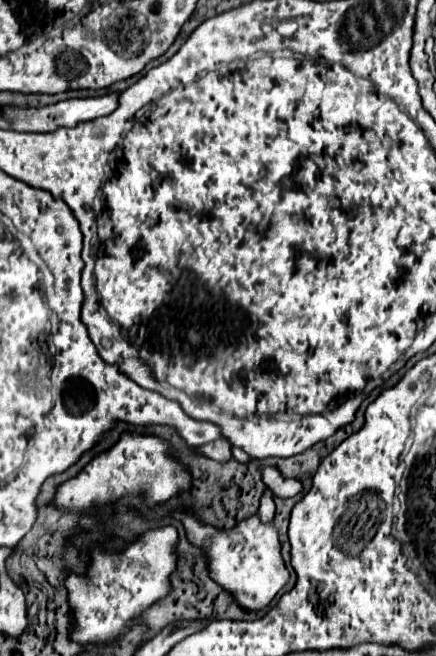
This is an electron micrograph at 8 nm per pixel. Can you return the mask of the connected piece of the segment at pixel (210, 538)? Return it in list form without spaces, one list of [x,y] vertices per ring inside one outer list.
[[[174,514],[182,520],[188,540],[204,550],[210,564],[210,576],[222,588],[234,594],[234,600],[244,610],[260,610],[272,602],[272,598],[288,582],[288,570],[280,556],[278,532],[272,524],[260,522],[258,516],[250,516],[232,530],[216,530],[212,526],[202,526],[188,514]]]

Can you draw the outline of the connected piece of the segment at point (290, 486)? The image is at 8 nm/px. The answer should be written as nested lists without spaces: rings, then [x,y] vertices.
[[[264,468],[262,476],[264,476],[264,484],[268,484],[270,490],[274,490],[274,494],[280,496],[280,498],[296,496],[302,490],[300,480],[296,480],[296,478],[284,478],[276,468]]]

